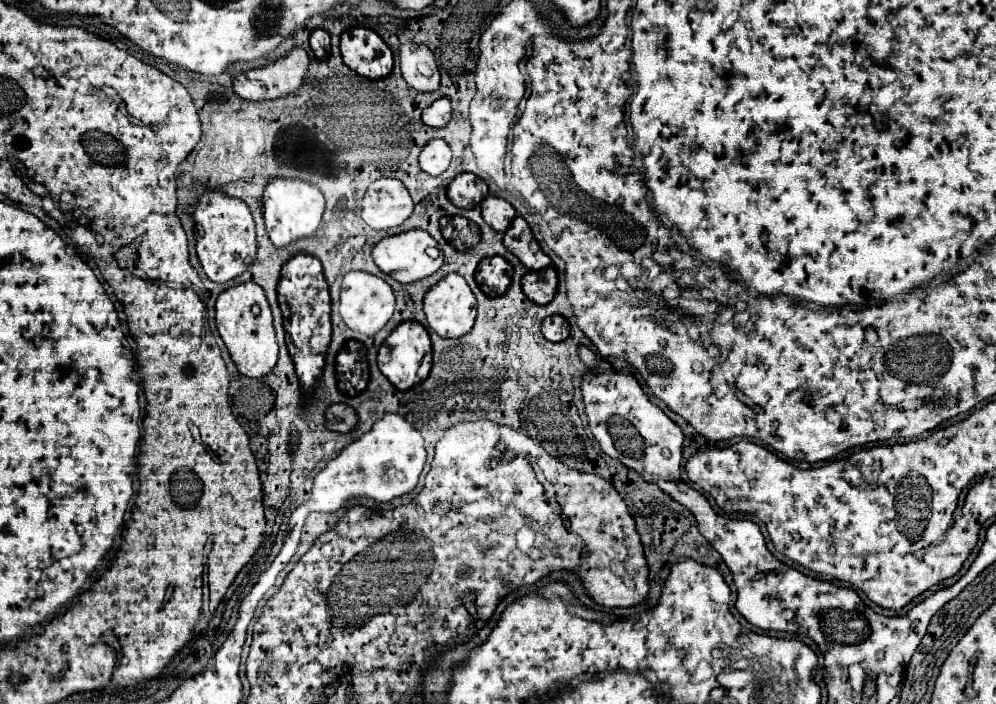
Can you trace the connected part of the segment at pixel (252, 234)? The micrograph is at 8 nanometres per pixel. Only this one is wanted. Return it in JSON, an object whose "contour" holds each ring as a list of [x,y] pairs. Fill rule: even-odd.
{"contour":[[[208,191],[198,199],[196,211],[196,253],[204,273],[214,283],[226,283],[242,275],[256,259],[256,225],[248,205],[240,199],[226,197],[216,191]]]}

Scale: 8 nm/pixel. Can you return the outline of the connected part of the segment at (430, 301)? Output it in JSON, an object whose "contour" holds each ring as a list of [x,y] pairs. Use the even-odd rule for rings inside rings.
{"contour":[[[450,273],[424,297],[428,325],[440,335],[458,339],[466,335],[476,319],[476,299],[462,275]]]}

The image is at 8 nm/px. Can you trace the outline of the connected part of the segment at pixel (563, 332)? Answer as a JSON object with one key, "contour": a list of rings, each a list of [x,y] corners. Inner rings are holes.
{"contour":[[[552,315],[552,317],[544,319],[542,333],[548,341],[564,341],[570,335],[570,327],[562,315]]]}

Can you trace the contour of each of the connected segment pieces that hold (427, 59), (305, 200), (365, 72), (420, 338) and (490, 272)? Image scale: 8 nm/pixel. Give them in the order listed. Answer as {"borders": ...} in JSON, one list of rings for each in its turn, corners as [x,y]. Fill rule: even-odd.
{"borders":[[[[406,41],[400,45],[400,69],[408,85],[416,91],[436,91],[440,87],[440,71],[434,53],[420,43]]],[[[272,179],[264,189],[264,221],[270,241],[276,247],[288,247],[296,239],[306,239],[316,235],[322,213],[324,213],[324,197],[318,187],[304,183],[300,179]]],[[[346,29],[340,37],[340,51],[344,63],[366,79],[384,79],[392,73],[392,51],[372,29]]],[[[416,321],[400,323],[380,347],[378,367],[400,391],[412,389],[416,383],[422,383],[430,375],[430,369],[432,369],[432,345],[430,345],[428,331]]],[[[496,255],[496,257],[486,257],[478,263],[476,271],[474,271],[474,279],[476,279],[476,285],[480,287],[480,291],[484,291],[484,295],[488,297],[496,297],[496,295],[504,295],[504,291],[510,287],[512,283],[512,265]],[[482,283],[488,283],[488,285],[482,285]],[[486,289],[494,289],[494,291],[486,291]]]]}

